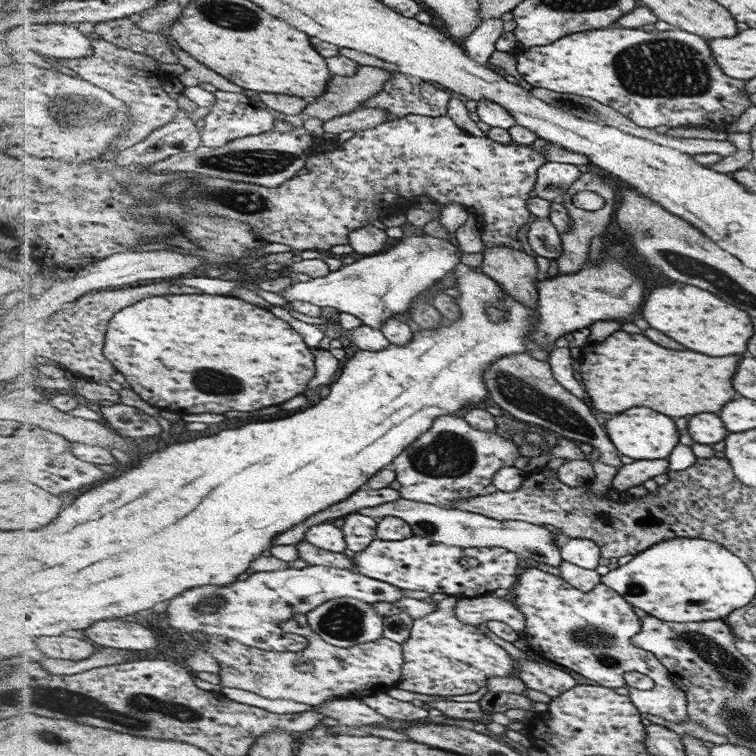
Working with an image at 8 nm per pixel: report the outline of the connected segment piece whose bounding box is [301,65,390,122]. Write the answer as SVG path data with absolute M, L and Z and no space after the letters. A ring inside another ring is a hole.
M360 65L354 76L338 76L332 73L326 92L310 103L301 116L319 118L322 122L362 108L366 99L380 92L390 72L374 66Z

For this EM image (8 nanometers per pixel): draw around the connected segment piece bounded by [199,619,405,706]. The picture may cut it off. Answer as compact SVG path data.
M295 619L284 620L279 626L284 632L294 633L306 637L309 646L298 652L268 652L256 646L248 646L244 642L238 642L226 636L206 636L204 641L199 641L202 648L208 649L212 656L220 661L220 678L223 686L230 688L242 688L249 690L276 700L277 698L285 698L286 700L295 700L316 706L327 702L328 698L363 698L378 693L387 693L388 690L397 686L400 677L403 676L403 666L405 659L403 658L403 647L398 642L388 640L386 637L372 640L372 642L364 642L364 644L356 644L350 648L340 648L333 644L324 642L310 626L302 626Z

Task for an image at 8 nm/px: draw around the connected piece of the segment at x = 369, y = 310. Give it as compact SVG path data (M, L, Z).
M424 233L422 236L403 236L390 247L374 255L354 256L336 271L310 282L296 281L281 295L290 303L302 300L316 306L332 306L338 313L356 316L364 326L376 330L396 314L410 310L411 302L428 291L446 274L451 274L461 263L462 252L450 240Z

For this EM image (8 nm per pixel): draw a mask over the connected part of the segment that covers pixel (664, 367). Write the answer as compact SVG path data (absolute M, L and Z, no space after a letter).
M622 330L615 331L610 334L607 339L602 343L596 345L594 343L586 344L582 348L583 360L580 365L580 376L582 376L582 385L585 392L588 393L587 402L590 406L596 408L600 412L606 412L606 414L618 414L618 412L624 412L632 406L648 406L652 410L660 410L662 414L672 414L676 418L682 418L682 416L694 416L694 414L700 414L700 412L718 412L726 402L730 402L734 396L736 396L736 390L732 388L732 376L736 372L736 364L740 360L740 356L724 356L724 358L712 358L712 356L706 356L706 354L696 354L692 350L668 350L668 348L662 348L658 344L654 344L652 340L648 340L646 336L642 334L628 334L628 332L622 332Z

